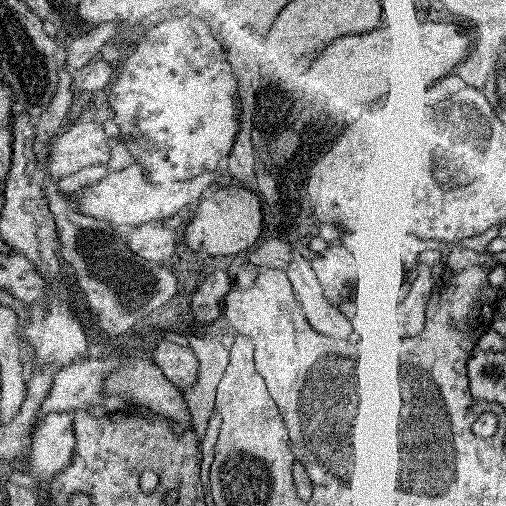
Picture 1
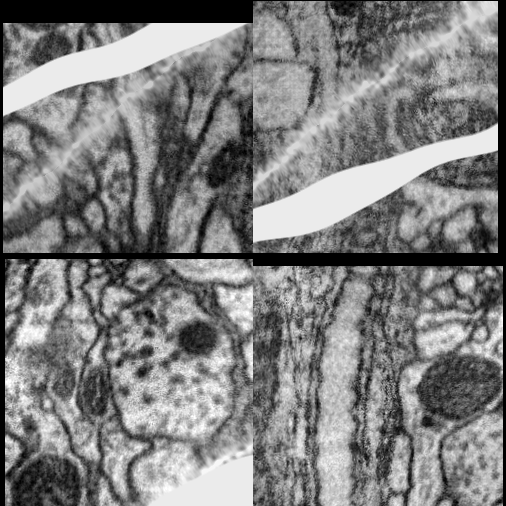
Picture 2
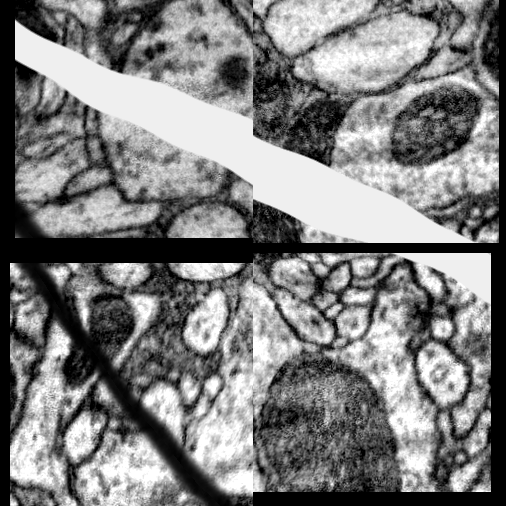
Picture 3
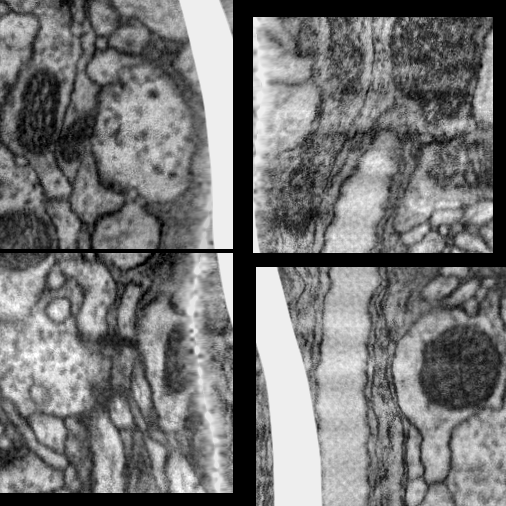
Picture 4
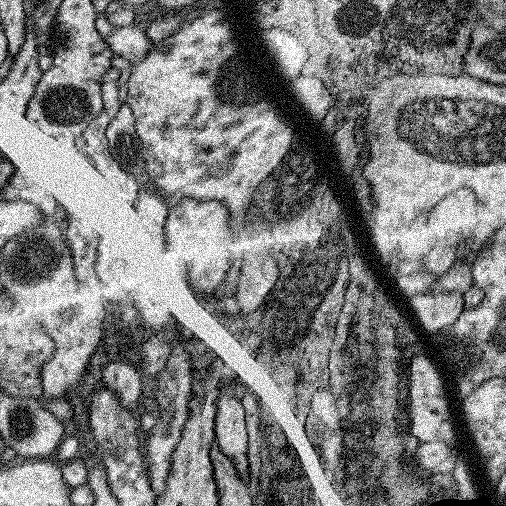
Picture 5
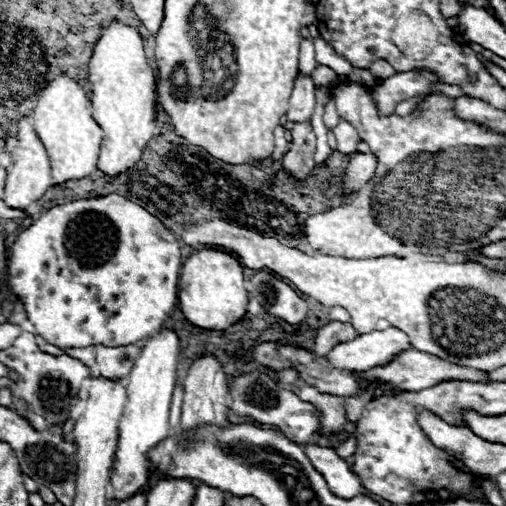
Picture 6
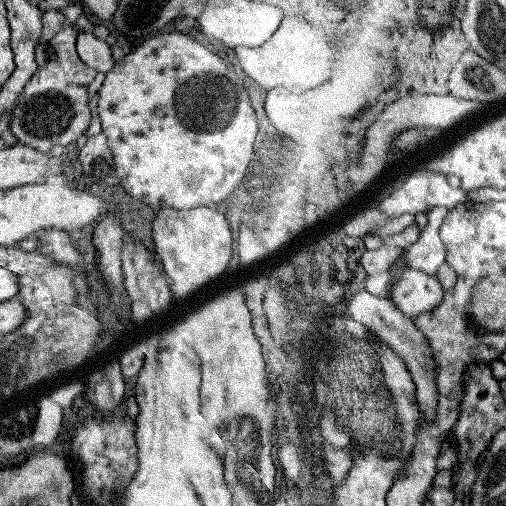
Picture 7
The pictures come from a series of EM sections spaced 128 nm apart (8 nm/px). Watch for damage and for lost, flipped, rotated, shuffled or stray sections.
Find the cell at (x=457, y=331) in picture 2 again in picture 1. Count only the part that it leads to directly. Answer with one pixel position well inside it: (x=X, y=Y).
(x=498, y=373)

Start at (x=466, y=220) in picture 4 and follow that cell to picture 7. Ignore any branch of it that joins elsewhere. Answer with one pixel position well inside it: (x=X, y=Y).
(x=425, y=189)

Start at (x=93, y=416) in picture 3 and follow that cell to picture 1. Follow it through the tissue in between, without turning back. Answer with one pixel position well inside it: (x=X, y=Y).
(x=53, y=444)

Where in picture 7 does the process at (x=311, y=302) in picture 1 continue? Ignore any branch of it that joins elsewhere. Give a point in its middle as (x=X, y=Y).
(x=379, y=314)

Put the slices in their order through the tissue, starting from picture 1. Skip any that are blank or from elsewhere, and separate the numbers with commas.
1, 3, 6, 7, 5, 2, 4

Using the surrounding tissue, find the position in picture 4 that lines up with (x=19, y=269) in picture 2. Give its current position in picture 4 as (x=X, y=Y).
(x=0, y=24)

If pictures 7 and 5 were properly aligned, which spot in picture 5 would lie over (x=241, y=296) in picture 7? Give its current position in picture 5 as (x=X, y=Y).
(x=318, y=306)

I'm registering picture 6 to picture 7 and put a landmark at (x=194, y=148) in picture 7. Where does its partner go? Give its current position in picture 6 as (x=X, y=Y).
(x=131, y=265)

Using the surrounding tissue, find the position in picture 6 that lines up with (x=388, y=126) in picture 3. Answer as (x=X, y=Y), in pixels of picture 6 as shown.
(x=198, y=87)

